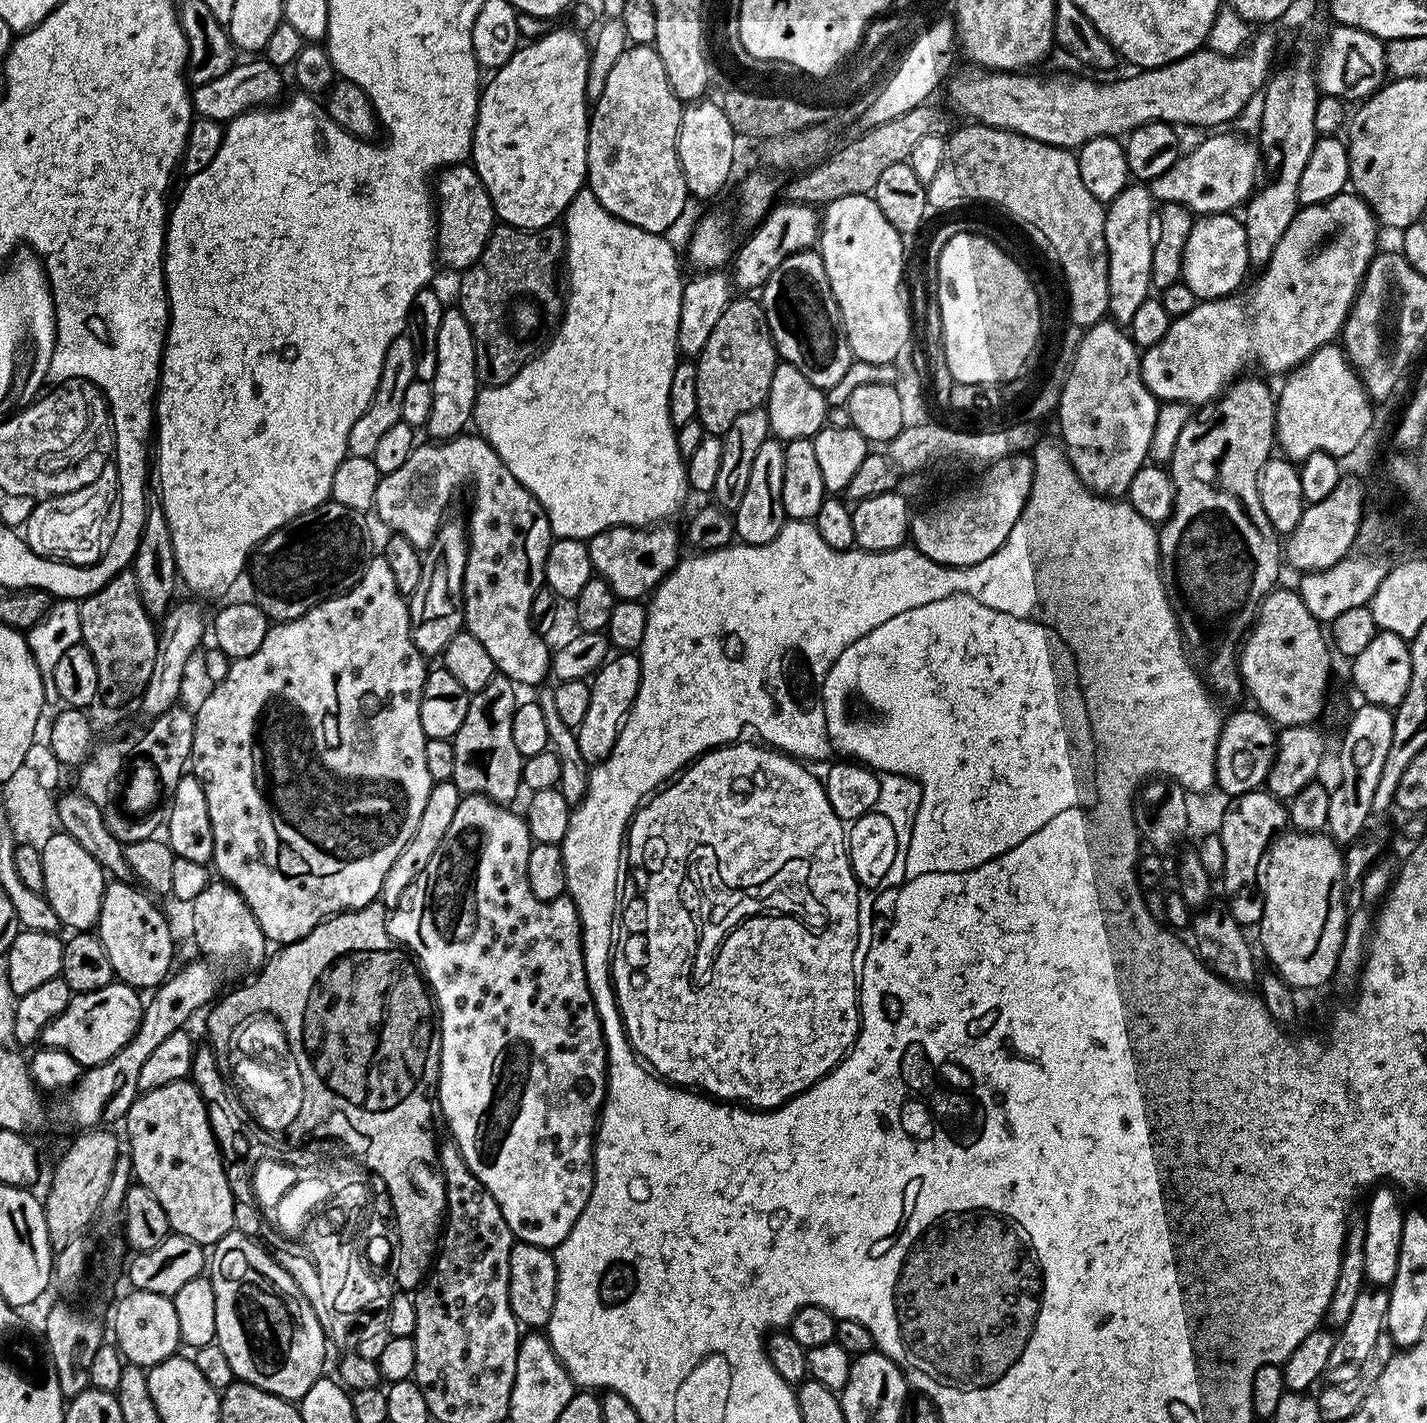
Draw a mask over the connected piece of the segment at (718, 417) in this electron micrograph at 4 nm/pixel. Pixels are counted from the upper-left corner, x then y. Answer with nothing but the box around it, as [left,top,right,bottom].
[695,299,778,436]

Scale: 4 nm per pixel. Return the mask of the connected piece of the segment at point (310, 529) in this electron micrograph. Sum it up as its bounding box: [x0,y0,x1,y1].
[250,502,370,622]

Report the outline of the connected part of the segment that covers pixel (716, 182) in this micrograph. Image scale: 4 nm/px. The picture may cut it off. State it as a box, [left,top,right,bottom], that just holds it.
[676,98,738,200]

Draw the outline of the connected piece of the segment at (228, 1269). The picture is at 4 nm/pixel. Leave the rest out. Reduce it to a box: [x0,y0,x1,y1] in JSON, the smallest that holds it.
[210,1230,326,1402]

